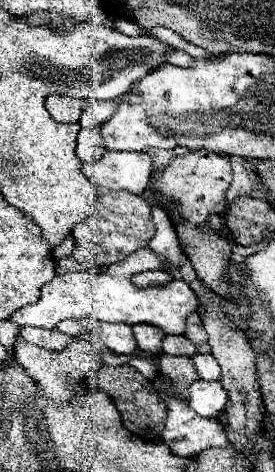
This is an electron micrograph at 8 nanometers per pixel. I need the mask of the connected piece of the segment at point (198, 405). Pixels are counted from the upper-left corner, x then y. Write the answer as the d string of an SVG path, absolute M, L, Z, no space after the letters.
M196 381L190 385L190 405L202 417L214 417L214 389L224 389L220 381Z

